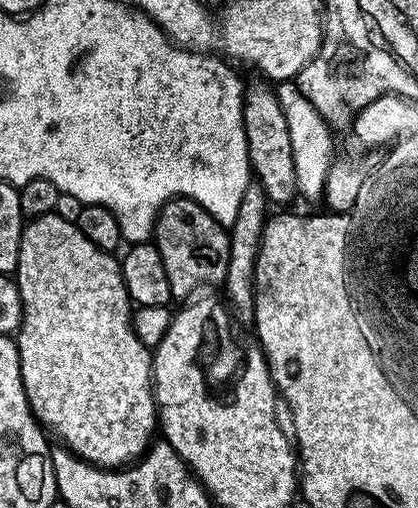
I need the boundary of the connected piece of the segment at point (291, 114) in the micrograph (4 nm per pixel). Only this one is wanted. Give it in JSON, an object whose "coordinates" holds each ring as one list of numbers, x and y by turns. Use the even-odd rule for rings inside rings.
{"coordinates":[[280,82,275,89,280,107,283,108,287,129,290,132,291,153,295,162,297,194,309,203,317,203,326,194,325,183,329,168,333,165,333,141,330,126,314,105,301,94,296,82]]}

